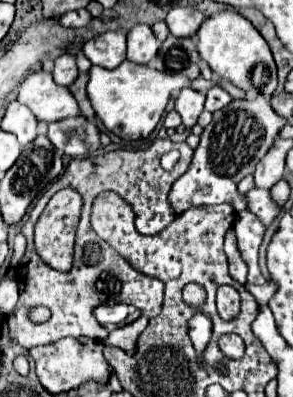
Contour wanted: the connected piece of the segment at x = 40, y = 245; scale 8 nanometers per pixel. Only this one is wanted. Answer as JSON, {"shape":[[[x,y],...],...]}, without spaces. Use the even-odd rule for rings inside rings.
{"shape":[[[62,189],[58,191],[46,205],[44,213],[40,215],[34,229],[34,243],[36,253],[41,260],[58,271],[70,271],[72,269],[72,249],[74,249],[74,235],[80,219],[82,209],[82,197],[74,189]]]}

